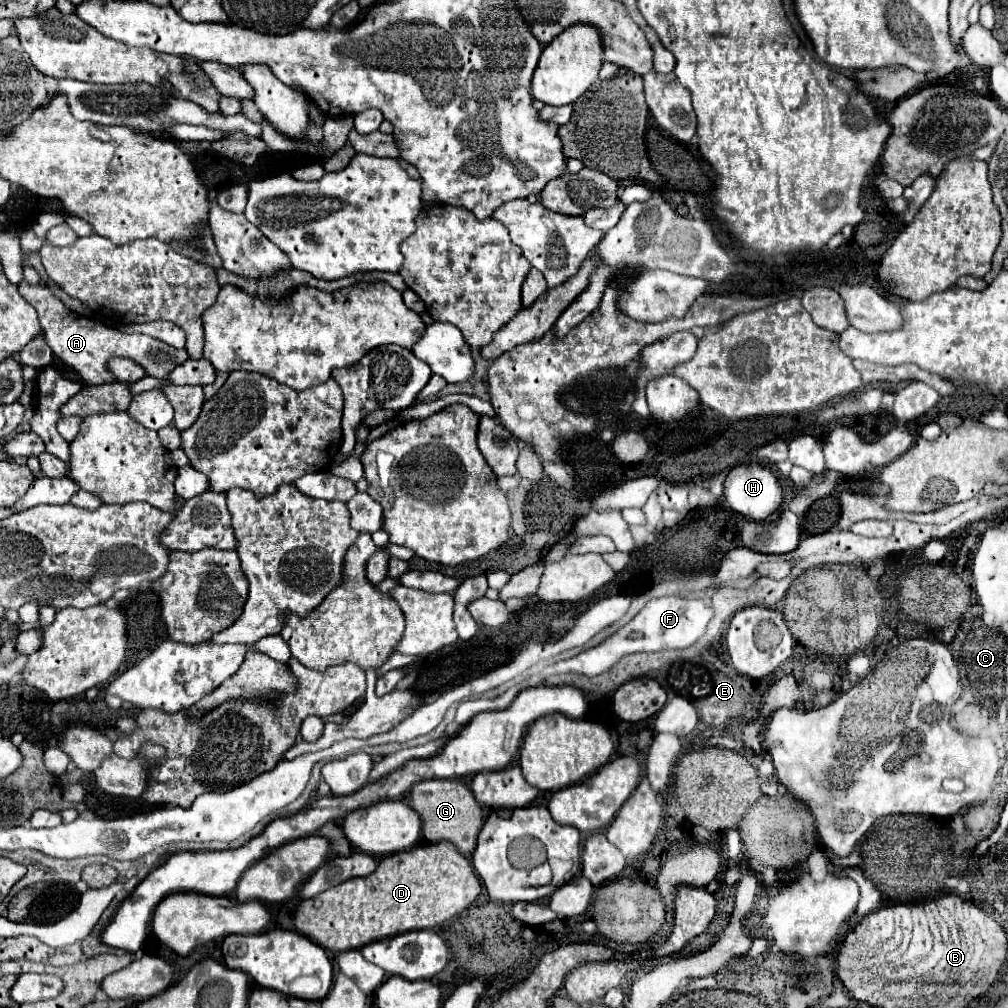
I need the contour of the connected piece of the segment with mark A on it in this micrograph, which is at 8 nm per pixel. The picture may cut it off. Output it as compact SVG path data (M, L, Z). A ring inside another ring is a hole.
M20 283L18 285L20 295L34 305L34 309L38 311L38 319L40 325L44 329L44 339L48 343L48 347L52 349L54 357L60 359L66 367L74 369L82 383L92 385L92 383L108 383L108 369L106 363L110 357L128 357L132 361L136 361L140 367L144 367L146 375L156 377L156 379L166 379L168 373L184 363L188 359L188 351L186 349L172 349L166 343L152 339L148 335L138 335L138 333L122 333L117 328L110 327L104 323L98 323L90 317L76 315L70 309L64 307L64 303L60 299L54 297L54 293L46 287L46 285L28 285L28 283Z

